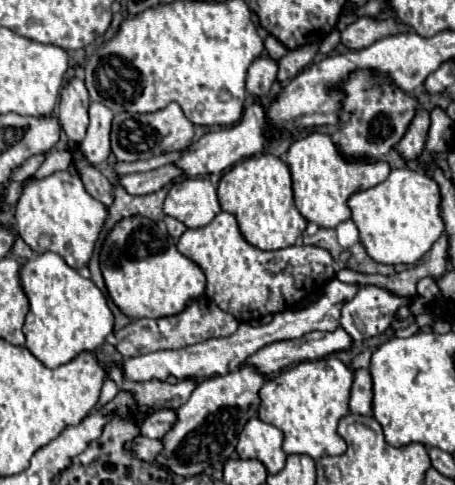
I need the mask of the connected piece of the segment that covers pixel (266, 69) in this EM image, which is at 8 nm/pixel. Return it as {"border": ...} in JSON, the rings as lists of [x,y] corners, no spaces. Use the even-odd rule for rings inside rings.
{"border":[[[260,56],[258,60],[254,60],[252,66],[248,68],[248,78],[246,78],[248,94],[264,102],[270,94],[272,84],[276,82],[276,72],[278,72],[278,64],[268,56]]]}

